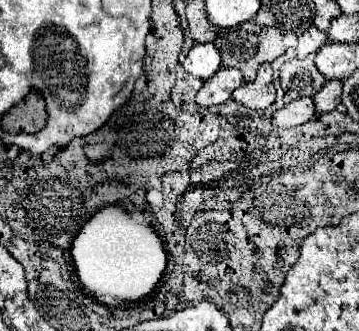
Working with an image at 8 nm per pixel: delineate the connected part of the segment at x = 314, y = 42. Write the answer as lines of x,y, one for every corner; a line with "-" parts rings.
311,26
305,34
299,36
299,44
297,44
297,58
305,58
309,54
315,54
323,44
327,42
327,34
317,30
315,26

